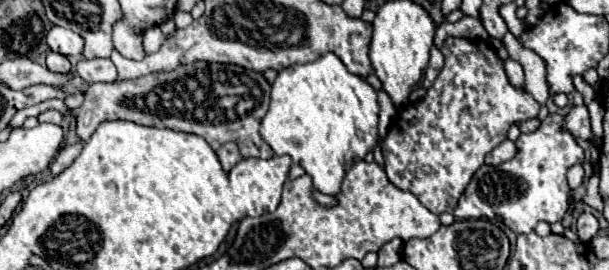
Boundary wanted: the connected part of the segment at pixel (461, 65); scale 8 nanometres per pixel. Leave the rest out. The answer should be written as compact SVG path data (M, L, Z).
M446 38L442 46L444 68L438 74L432 88L428 88L426 96L414 104L404 104L398 108L398 114L392 122L384 140L378 140L384 160L388 180L406 192L412 192L422 206L426 206L434 214L454 212L458 198L468 186L474 172L484 164L486 154L496 148L502 140L506 140L506 132L514 122L524 122L528 118L538 116L540 104L532 98L524 88L516 88L508 82L504 62L498 58L496 48L490 40L468 40L468 38Z

